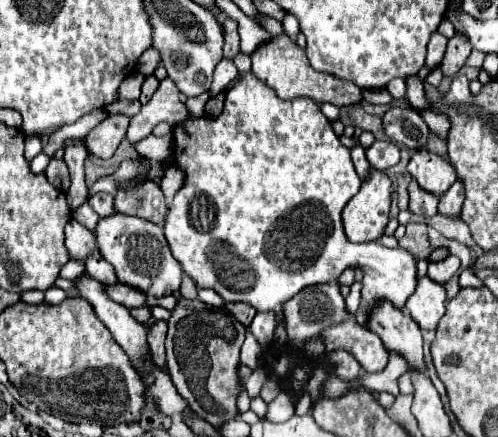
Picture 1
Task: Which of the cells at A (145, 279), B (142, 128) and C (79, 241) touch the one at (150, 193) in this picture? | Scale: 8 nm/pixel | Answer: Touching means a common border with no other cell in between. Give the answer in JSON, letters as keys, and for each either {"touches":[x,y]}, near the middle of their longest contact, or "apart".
{"A":{"touches":[139,217]},"B":"apart","C":"apart"}

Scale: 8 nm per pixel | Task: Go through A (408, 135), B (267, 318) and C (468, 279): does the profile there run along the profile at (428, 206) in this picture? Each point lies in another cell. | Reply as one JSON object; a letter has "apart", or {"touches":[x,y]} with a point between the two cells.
{"A":"apart","B":"apart","C":"apart"}

